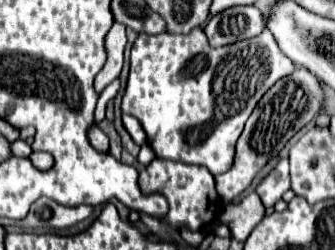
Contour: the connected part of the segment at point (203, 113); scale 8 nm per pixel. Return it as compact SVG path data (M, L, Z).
M203 28L191 30L191 34L139 34L131 48L131 70L127 88L121 102L121 112L135 116L147 132L147 144L157 158L181 160L209 168L213 176L231 168L235 156L235 142L243 132L243 126L261 100L261 96L281 78L289 76L295 64L279 50L269 30L243 42L235 42L223 48L211 48Z

